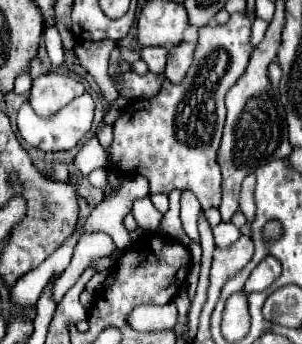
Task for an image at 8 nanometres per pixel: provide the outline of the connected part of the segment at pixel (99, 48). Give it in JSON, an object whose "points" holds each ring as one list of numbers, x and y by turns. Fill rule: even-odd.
{"points":[[78,40,74,46,74,52,80,58,82,68,86,68,94,76,94,80,98,82,98,86,104,92,104,98,108,102,114,102,118,98,116,86,112,84,112,80,108,76,108,58,114,48,116,48,116,44,110,40,102,40,102,42,80,42]]}

